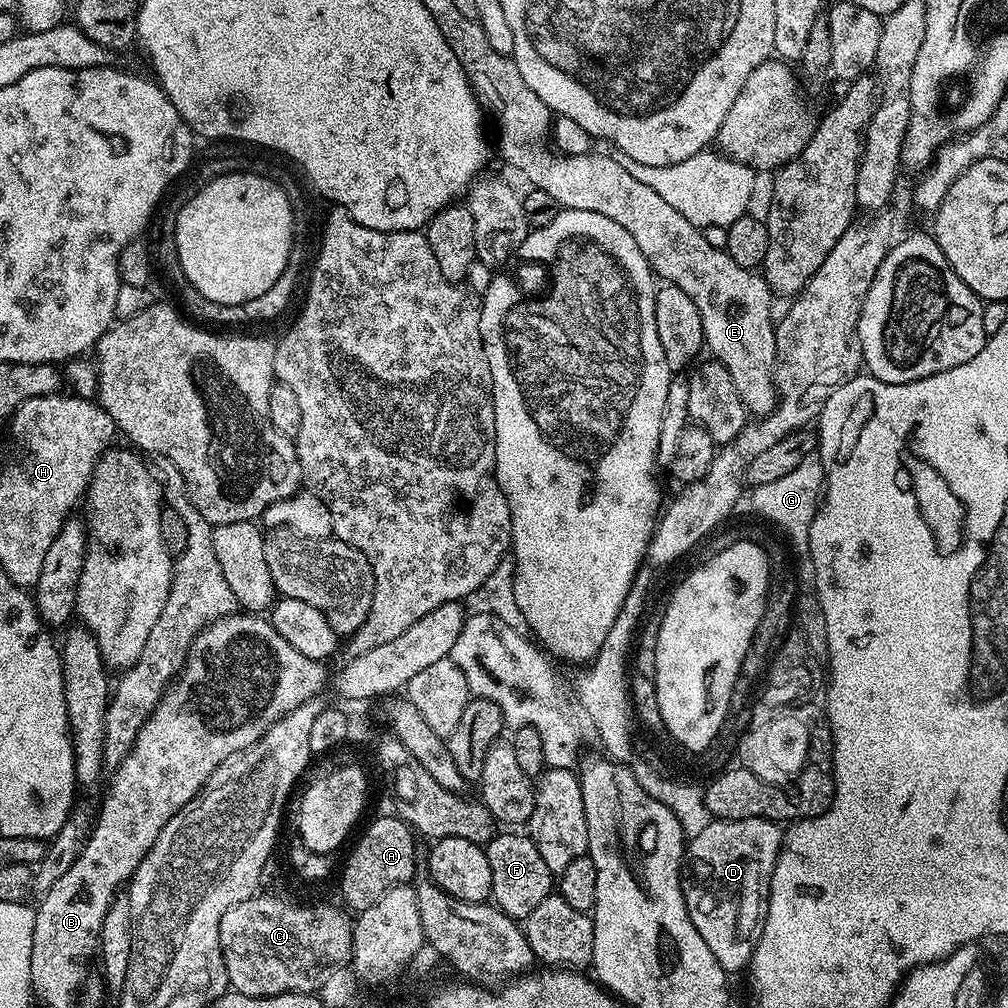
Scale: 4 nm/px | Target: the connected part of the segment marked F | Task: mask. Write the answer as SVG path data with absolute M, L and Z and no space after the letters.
M501 831L488 841L484 853L490 862L491 899L495 907L512 917L513 920L517 922L527 920L534 906L542 902L542 898L553 895L554 874L550 866L546 866L542 854L538 854L538 846L532 841L531 836L523 831Z

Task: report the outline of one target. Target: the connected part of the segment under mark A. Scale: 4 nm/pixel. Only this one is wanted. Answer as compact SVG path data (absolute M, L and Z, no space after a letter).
M395 814L378 817L369 826L368 832L358 836L355 837L356 845L353 846L344 869L340 868L338 872L340 896L345 900L343 903L349 909L352 907L357 913L374 906L374 902L378 902L382 894L386 894L397 884L408 884L411 881L411 876L416 872L417 840L412 828Z

